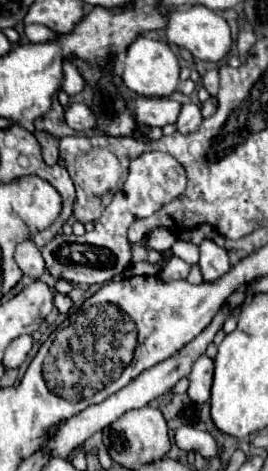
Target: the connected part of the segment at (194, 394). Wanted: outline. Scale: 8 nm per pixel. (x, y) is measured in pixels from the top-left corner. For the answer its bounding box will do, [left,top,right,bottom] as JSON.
[189,355,213,403]

